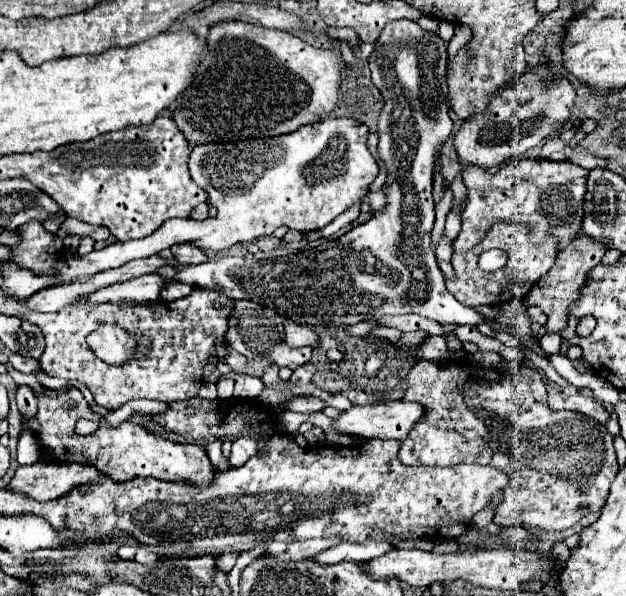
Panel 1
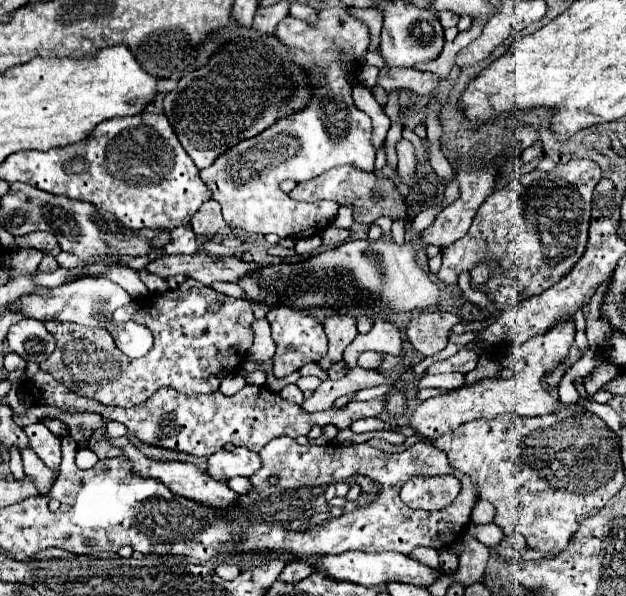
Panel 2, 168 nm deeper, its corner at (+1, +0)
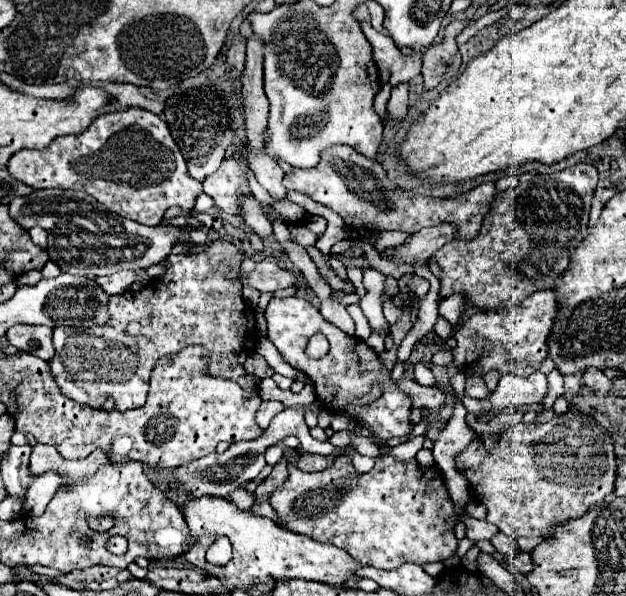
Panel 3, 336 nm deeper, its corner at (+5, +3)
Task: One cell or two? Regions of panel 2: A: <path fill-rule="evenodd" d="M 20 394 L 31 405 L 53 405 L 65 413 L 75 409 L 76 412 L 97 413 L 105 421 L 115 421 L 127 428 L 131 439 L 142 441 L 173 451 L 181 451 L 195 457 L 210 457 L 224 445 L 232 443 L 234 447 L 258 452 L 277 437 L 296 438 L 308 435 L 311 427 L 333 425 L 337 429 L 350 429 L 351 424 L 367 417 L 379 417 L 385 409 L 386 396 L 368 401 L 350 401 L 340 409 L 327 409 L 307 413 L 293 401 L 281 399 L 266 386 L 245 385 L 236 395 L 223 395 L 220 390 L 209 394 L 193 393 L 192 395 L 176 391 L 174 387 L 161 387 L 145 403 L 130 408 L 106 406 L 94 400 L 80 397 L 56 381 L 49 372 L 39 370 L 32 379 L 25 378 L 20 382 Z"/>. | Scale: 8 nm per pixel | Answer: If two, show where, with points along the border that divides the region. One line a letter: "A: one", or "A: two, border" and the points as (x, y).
A: one

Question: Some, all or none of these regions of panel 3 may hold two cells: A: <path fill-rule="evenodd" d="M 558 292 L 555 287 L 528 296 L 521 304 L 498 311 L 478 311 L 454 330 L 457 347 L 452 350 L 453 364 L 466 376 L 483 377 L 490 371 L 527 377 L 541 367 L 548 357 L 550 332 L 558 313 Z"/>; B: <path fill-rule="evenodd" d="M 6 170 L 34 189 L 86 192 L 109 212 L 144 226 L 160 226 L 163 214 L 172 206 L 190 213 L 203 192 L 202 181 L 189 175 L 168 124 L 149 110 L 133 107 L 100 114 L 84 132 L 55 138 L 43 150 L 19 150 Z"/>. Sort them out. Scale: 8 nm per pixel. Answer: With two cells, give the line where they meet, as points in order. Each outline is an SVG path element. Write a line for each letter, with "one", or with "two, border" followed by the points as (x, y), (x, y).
A: one
B: one

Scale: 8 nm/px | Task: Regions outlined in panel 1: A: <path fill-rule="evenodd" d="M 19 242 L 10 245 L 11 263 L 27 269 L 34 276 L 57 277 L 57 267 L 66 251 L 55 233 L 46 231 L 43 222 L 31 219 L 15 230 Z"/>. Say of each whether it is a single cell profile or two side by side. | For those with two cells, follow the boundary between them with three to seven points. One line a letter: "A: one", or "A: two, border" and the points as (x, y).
A: one

